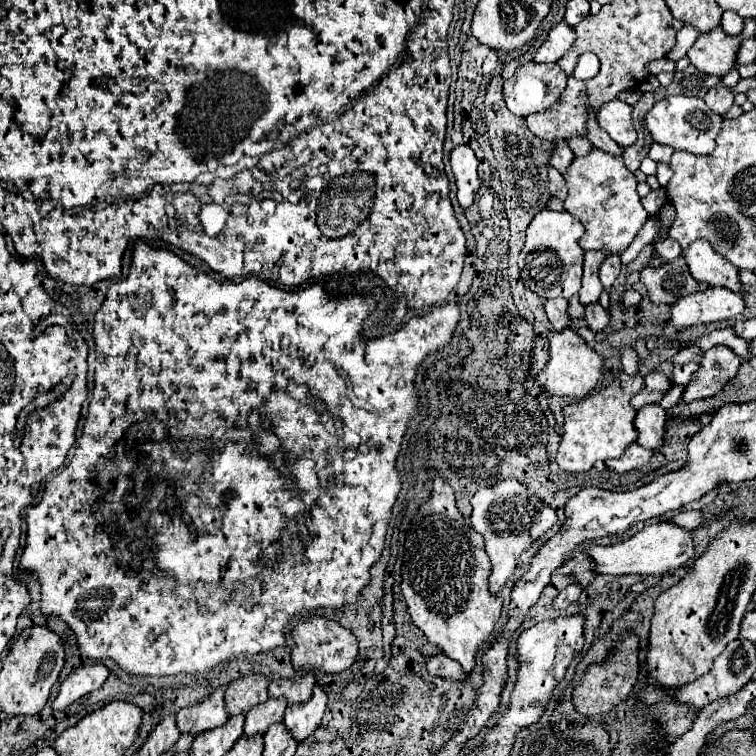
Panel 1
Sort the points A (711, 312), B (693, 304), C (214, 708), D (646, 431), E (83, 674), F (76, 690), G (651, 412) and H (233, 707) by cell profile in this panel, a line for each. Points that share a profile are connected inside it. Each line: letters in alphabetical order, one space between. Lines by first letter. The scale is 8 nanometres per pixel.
A B
C
D G
E F
H

